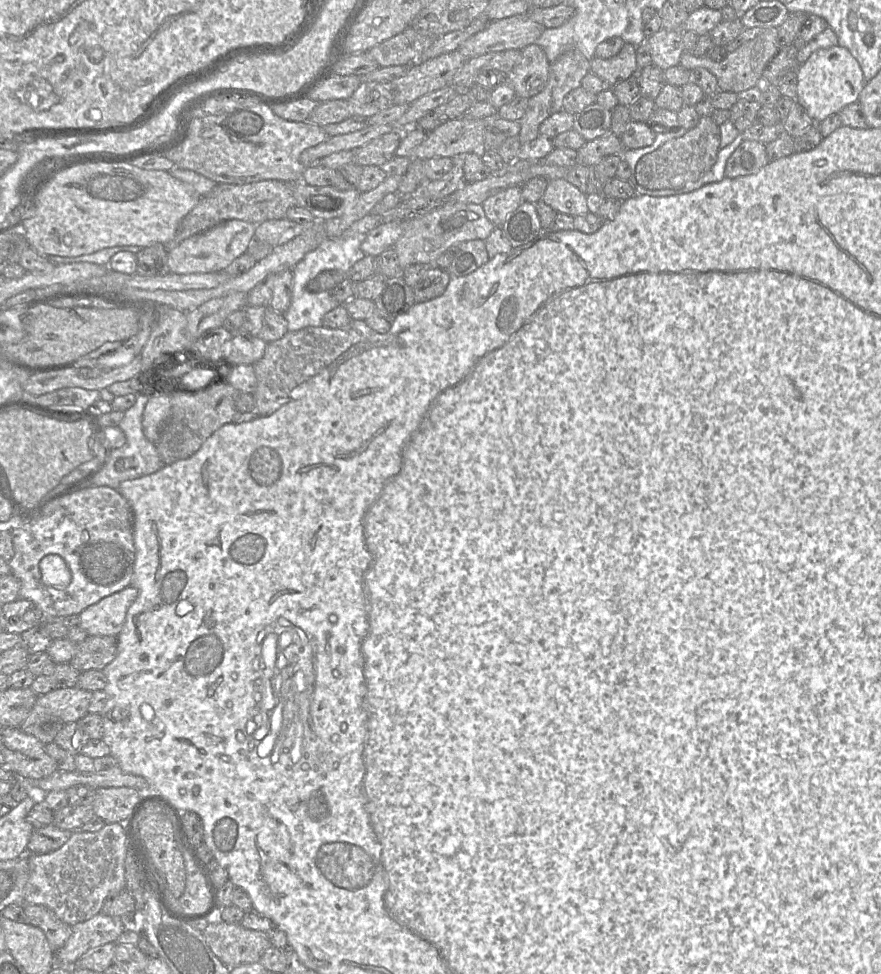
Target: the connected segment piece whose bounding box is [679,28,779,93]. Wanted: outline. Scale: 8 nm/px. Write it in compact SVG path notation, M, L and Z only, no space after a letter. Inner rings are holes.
M764 28L761 34L728 53L721 61L713 61L705 56L699 57L691 52L685 52L681 56L679 64L690 71L695 68L705 68L715 75L721 91L740 93L755 86L762 86L763 71L768 62L777 54L778 50L778 29Z

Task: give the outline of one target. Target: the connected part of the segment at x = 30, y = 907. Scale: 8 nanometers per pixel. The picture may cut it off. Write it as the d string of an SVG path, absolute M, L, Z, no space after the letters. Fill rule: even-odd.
M25 903L23 910L25 923L39 927L54 952L65 945L71 935L71 925L60 920L53 911L43 905Z

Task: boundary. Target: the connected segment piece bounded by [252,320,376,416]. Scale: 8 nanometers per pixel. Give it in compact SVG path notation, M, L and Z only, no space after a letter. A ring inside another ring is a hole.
M351 320L351 322L347 326L343 328L339 328L339 329L329 329L324 326L320 326L320 327L306 327L298 331L288 331L281 339L268 343L263 357L252 365L257 378L257 387L255 392L253 393L253 396L256 402L255 413L257 413L258 416L268 416L274 413L275 411L277 411L281 406L283 406L284 404L287 404L288 402L292 400L291 393L295 388L299 387L301 384L305 383L310 378L317 375L323 368L332 364L337 358L339 358L341 355L346 353L354 345L367 340L369 337L372 336L373 333L376 333L376 332L374 332L366 324L364 320Z

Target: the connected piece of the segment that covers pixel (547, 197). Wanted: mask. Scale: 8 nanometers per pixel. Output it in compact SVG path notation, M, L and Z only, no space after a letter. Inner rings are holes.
M566 179L550 180L542 201L552 207L557 213L579 216L589 212L586 194Z

